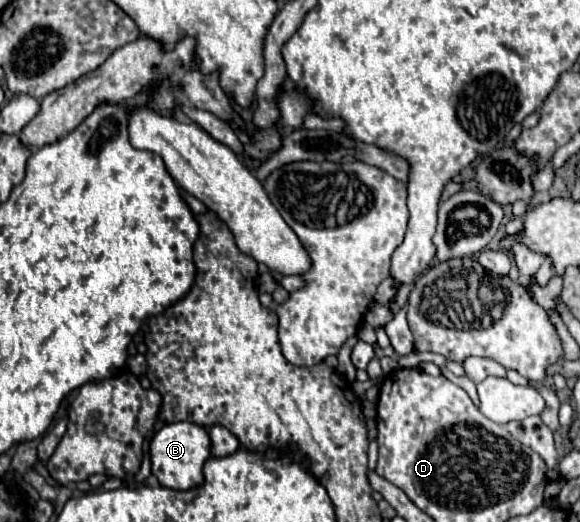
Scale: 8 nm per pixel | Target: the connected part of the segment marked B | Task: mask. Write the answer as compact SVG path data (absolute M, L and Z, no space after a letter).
M172 423L164 425L150 441L150 457L152 457L152 473L164 487L176 491L188 491L190 487L202 485L202 467L206 459L212 457L210 453L210 435L202 425L196 423Z

